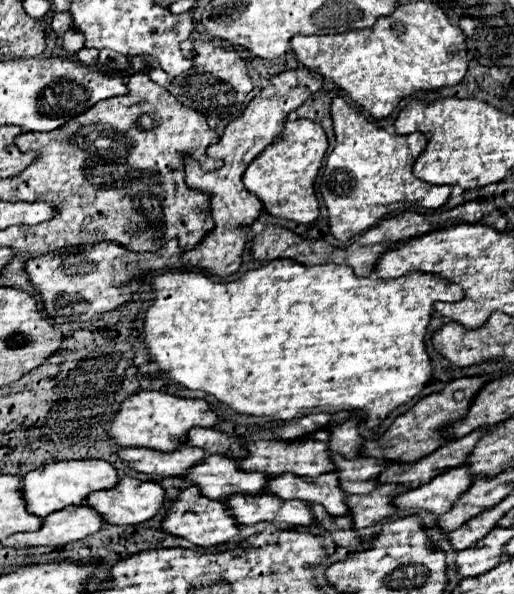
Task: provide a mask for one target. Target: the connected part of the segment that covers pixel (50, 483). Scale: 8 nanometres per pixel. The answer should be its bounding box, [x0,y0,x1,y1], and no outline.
[21,460,119,518]

